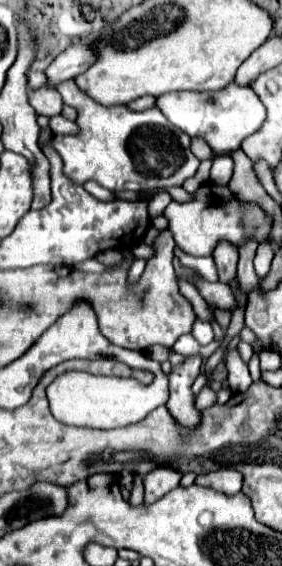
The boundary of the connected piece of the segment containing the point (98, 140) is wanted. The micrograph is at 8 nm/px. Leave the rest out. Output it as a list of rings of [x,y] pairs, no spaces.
[[[67,80],[57,86],[59,94],[63,96],[65,104],[77,108],[77,124],[81,126],[81,134],[77,136],[53,136],[53,148],[63,158],[63,172],[75,182],[85,184],[87,180],[95,180],[103,188],[111,192],[119,190],[151,190],[151,188],[171,188],[171,186],[183,186],[187,178],[191,178],[197,172],[199,160],[193,156],[189,148],[189,136],[181,132],[179,128],[173,128],[169,120],[161,114],[159,108],[149,108],[143,112],[133,112],[127,106],[101,106],[95,100],[91,100],[85,92],[81,92],[73,80]]]

